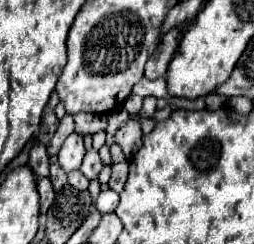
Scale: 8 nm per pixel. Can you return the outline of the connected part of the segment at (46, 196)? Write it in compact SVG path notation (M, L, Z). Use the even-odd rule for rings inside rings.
M41 177L37 181L37 189L39 189L39 195L41 195L41 213L45 213L49 209L49 205L53 203L53 197L55 197L51 179L49 177Z

